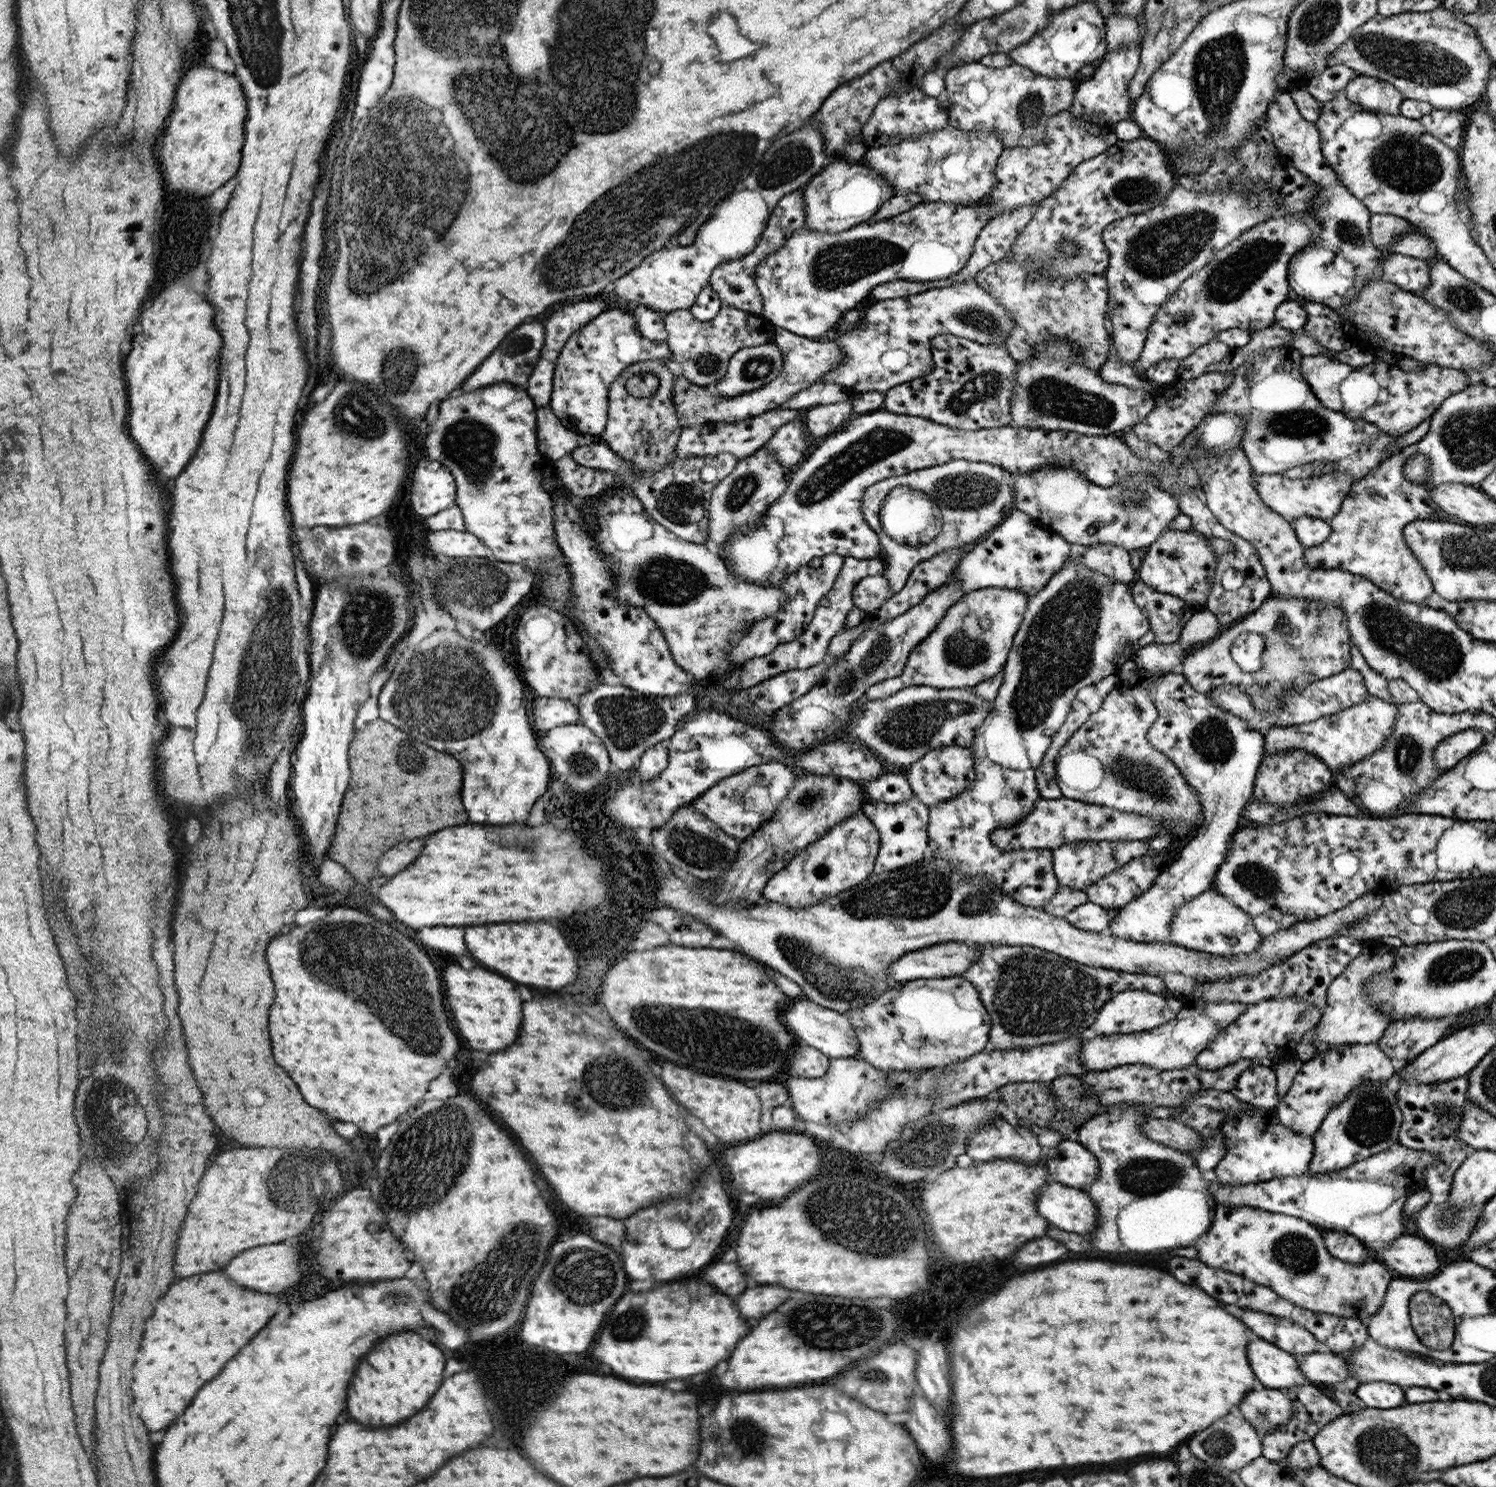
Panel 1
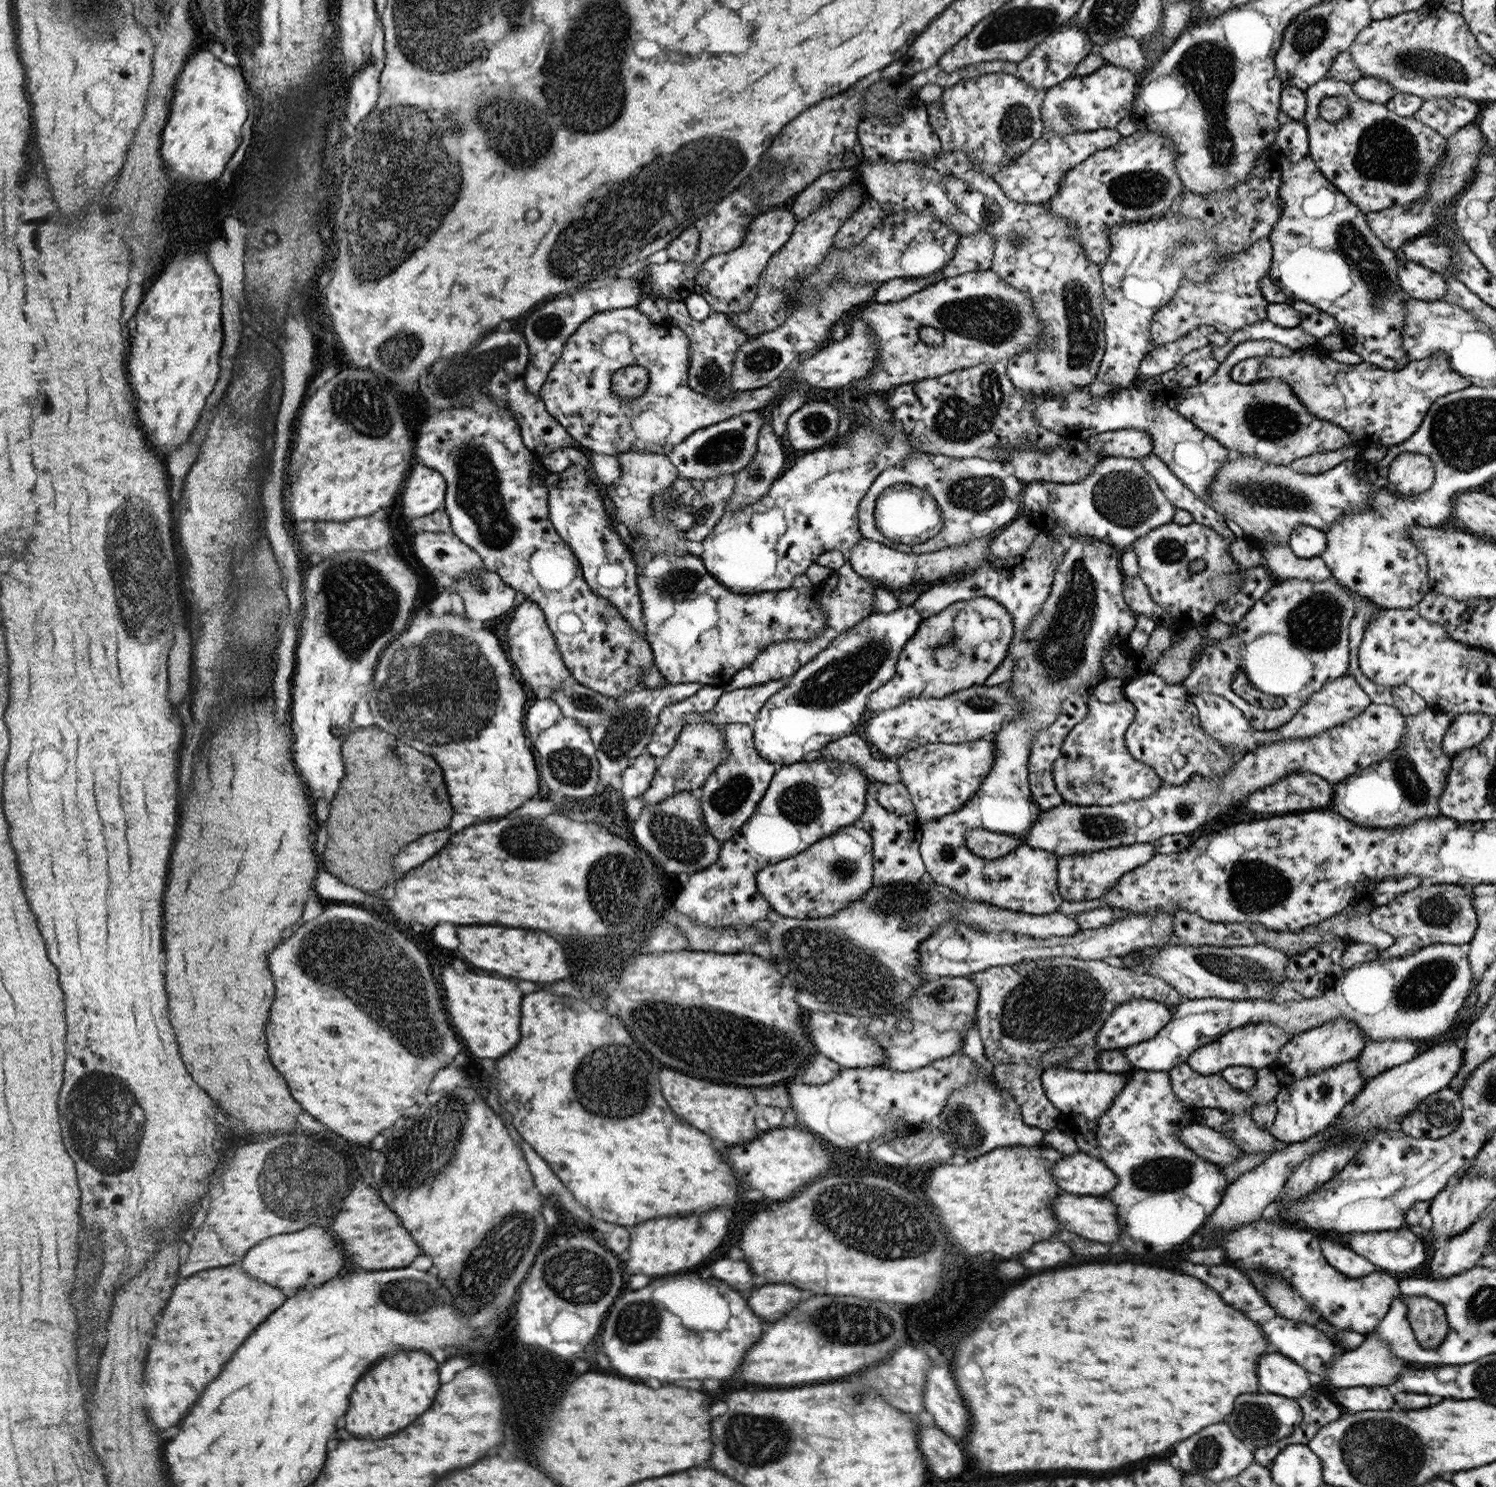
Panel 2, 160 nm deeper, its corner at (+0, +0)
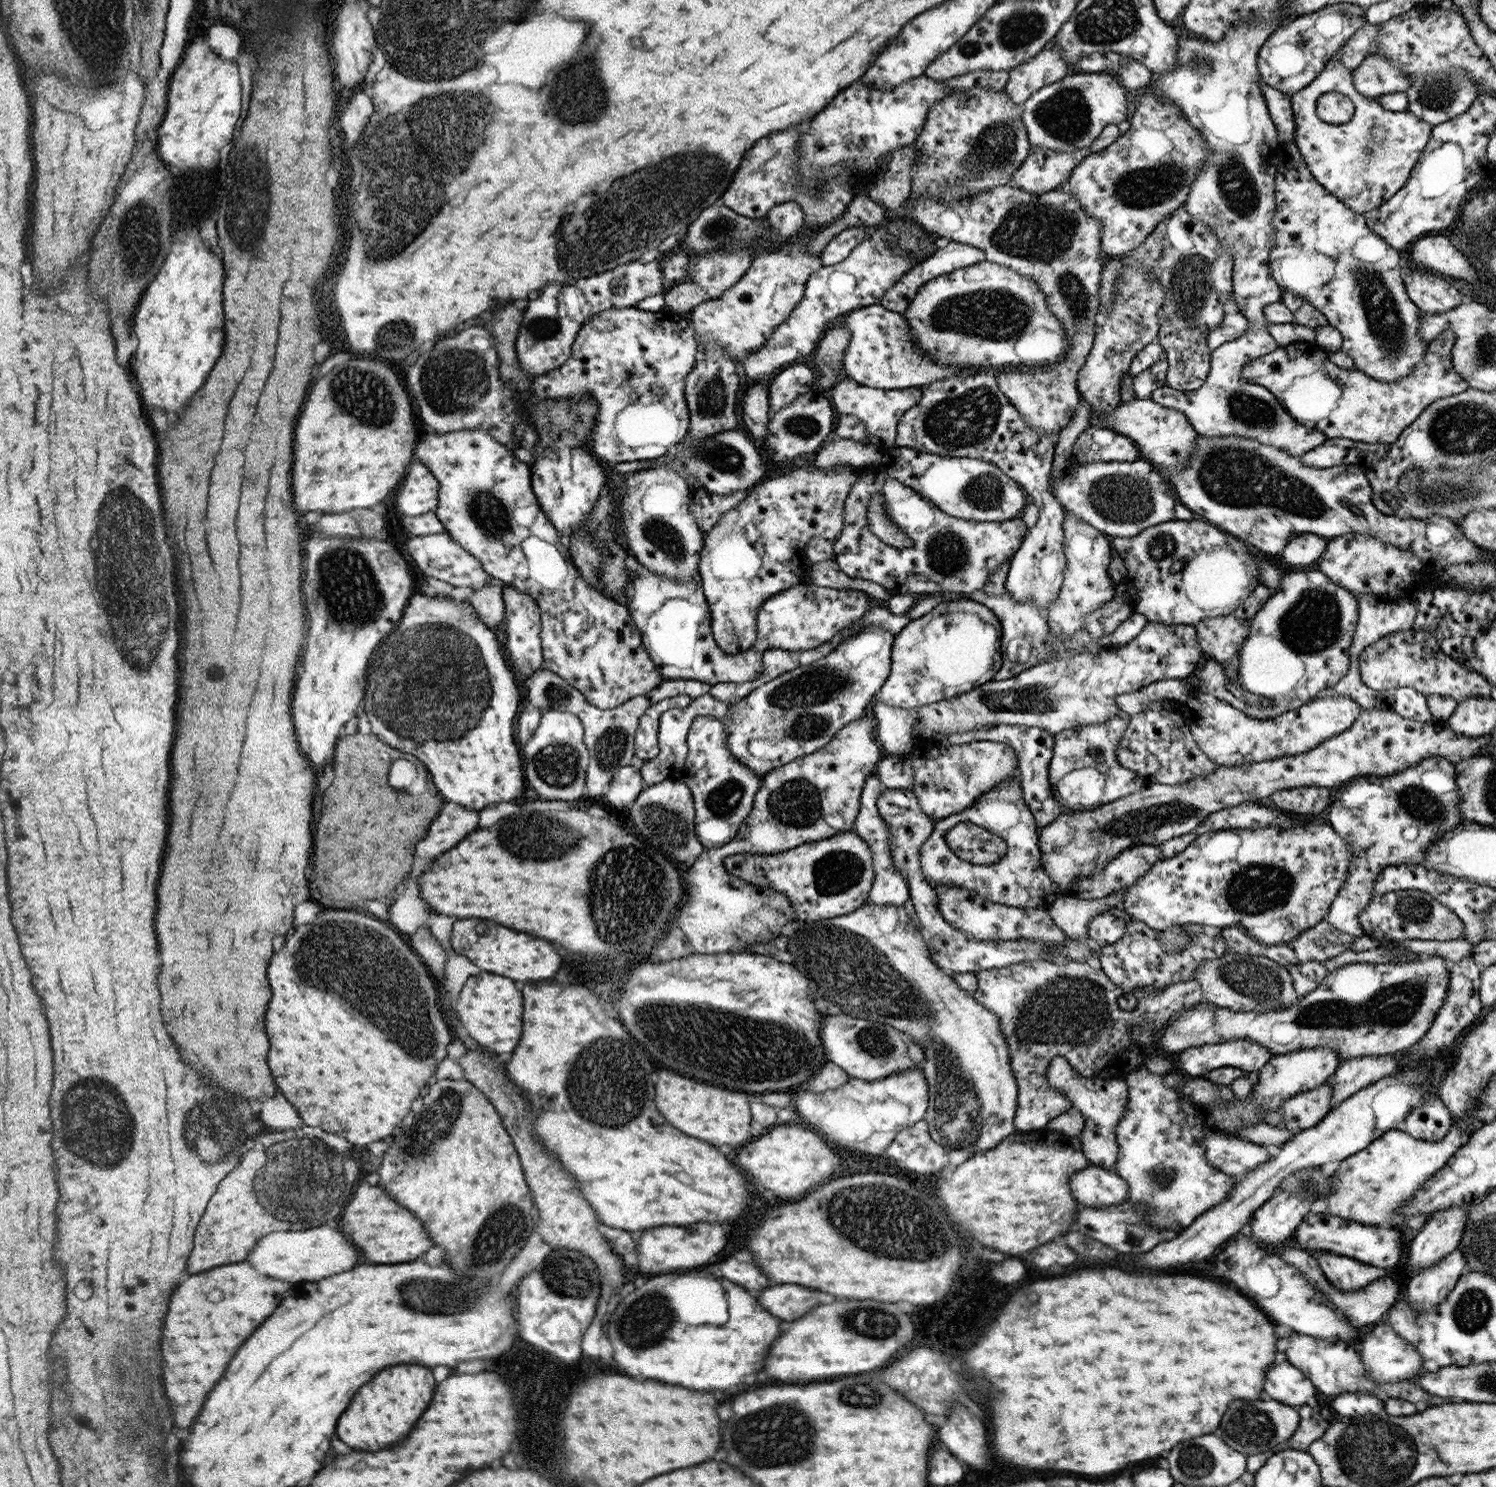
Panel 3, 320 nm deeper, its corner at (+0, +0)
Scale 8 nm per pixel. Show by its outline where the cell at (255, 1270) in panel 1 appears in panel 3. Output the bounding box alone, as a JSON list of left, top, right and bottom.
[248,1226,358,1282]

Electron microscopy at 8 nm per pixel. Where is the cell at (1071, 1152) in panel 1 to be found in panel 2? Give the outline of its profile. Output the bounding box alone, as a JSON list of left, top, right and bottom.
[1052,1151,1119,1196]

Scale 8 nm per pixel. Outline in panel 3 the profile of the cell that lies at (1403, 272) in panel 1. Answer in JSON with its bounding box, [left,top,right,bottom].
[1403,267,1467,314]

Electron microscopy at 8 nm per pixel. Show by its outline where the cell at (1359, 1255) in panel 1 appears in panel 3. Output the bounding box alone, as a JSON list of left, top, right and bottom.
[1316,1252,1386,1292]

